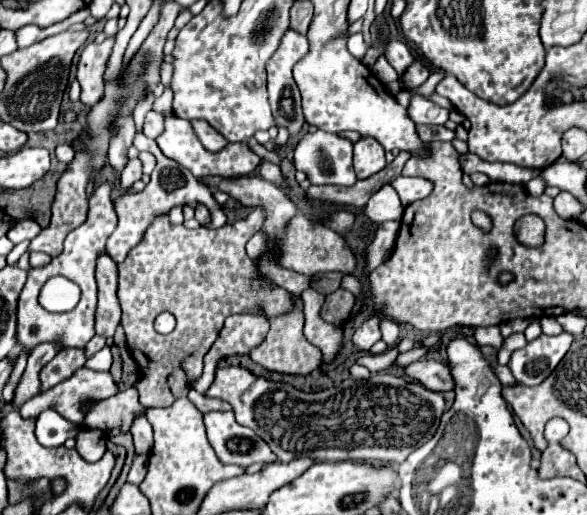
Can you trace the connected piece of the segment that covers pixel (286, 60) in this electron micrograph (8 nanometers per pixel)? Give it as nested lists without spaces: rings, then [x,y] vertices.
[[[288,30],[282,38],[280,48],[268,62],[268,96],[270,96],[270,106],[274,112],[274,118],[278,126],[286,126],[290,134],[300,134],[304,128],[304,116],[302,116],[302,98],[300,90],[292,78],[292,68],[298,60],[302,60],[308,54],[308,40],[302,34],[296,34],[294,30]]]

